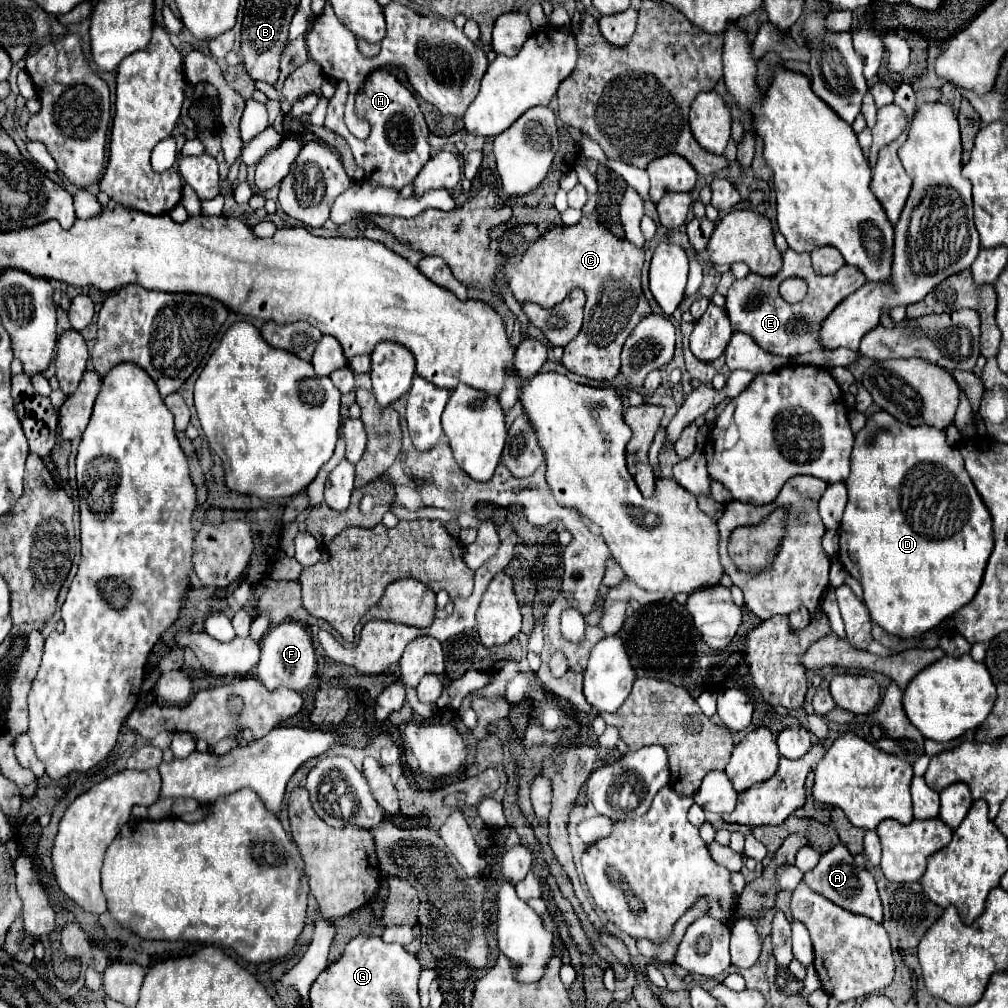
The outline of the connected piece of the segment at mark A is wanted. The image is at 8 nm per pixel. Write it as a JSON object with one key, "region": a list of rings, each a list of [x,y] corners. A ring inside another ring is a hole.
{"region":[[[838,843],[832,851],[824,853],[820,857],[818,865],[812,871],[804,873],[804,883],[812,891],[824,895],[832,903],[836,903],[836,905],[840,905],[840,907],[844,907],[844,909],[848,909],[852,913],[868,915],[870,919],[874,919],[878,923],[882,921],[882,903],[880,903],[880,897],[878,897],[878,891],[876,891],[874,877],[868,871],[856,867],[854,857],[848,853],[848,849],[842,843]]]}

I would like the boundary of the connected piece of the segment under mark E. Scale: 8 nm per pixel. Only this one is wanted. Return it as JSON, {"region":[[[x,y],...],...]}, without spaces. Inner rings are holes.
{"region":[[[786,249],[782,253],[782,271],[774,277],[762,277],[756,273],[746,275],[744,279],[736,279],[726,295],[726,313],[730,317],[732,329],[750,335],[764,351],[780,357],[790,357],[798,353],[822,351],[824,345],[820,341],[820,327],[824,319],[842,303],[848,295],[858,291],[866,283],[864,273],[860,273],[852,265],[844,265],[838,273],[820,277],[814,273],[810,265],[810,253],[794,253]],[[788,277],[802,277],[808,281],[808,293],[800,303],[786,303],[780,293],[780,281]]]}

